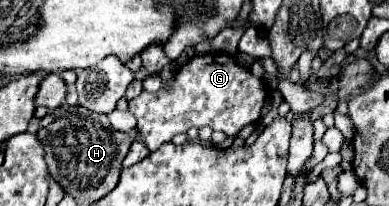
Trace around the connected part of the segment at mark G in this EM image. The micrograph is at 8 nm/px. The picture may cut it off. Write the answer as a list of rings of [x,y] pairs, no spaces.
[[[210,53],[190,59],[176,75],[172,87],[162,87],[158,93],[142,91],[130,101],[130,113],[138,119],[138,131],[150,151],[156,151],[162,143],[168,143],[174,135],[186,133],[190,127],[210,125],[214,131],[222,131],[226,137],[236,137],[246,125],[260,121],[262,107],[270,89],[260,77],[254,77],[250,69],[236,63],[232,55]]]

